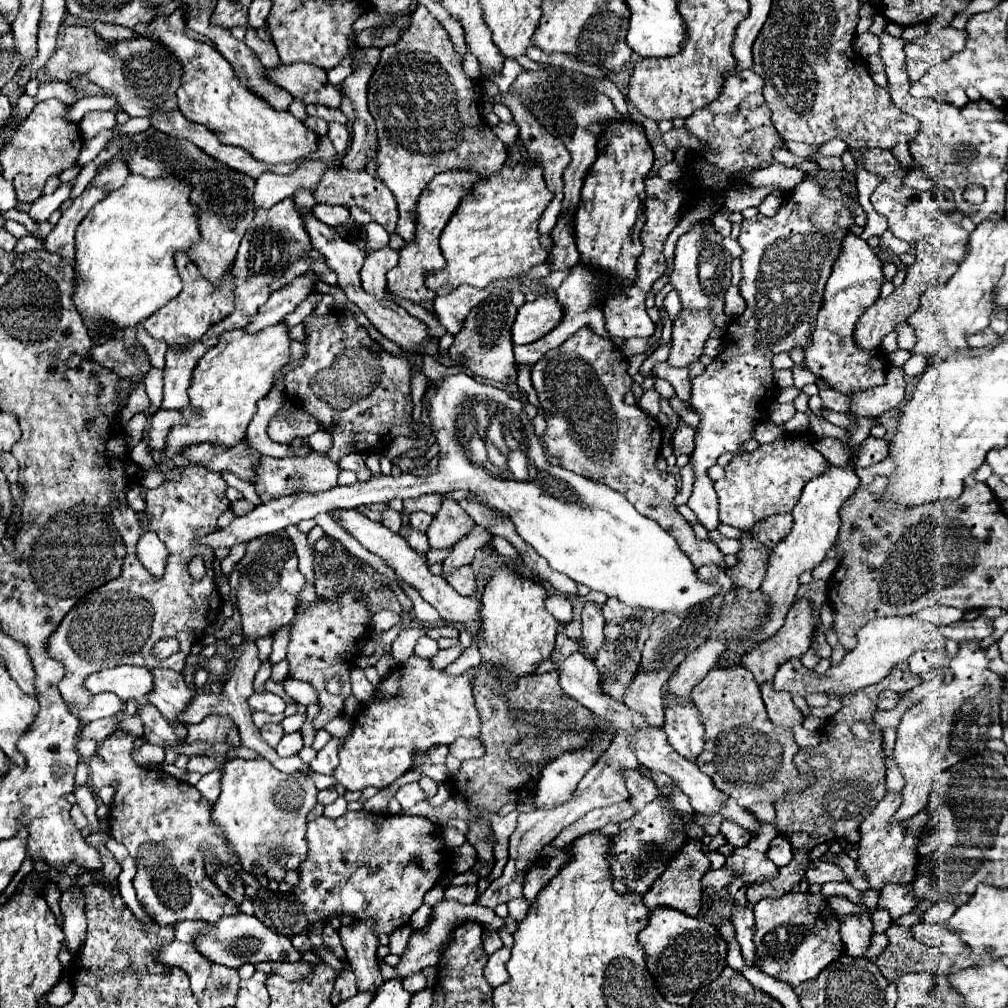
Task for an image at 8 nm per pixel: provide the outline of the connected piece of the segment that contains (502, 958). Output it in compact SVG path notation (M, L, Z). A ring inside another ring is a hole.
M500 948L498 952L494 952L492 956L488 956L488 964L484 968L484 976L490 982L492 988L504 984L510 980L510 974L506 970L506 962L510 960L510 950L508 948Z

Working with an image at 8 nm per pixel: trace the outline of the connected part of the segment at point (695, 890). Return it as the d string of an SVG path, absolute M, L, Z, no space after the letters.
M688 840L686 846L670 860L668 868L664 870L660 880L656 880L652 890L648 894L644 894L643 902L646 908L652 912L656 906L670 906L688 916L696 916L700 910L700 898L702 898L700 880L708 870L710 870L710 858L708 858L708 854L704 854L702 840Z

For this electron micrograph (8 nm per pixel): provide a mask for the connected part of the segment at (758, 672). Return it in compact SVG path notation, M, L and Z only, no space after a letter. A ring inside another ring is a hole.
M796 598L794 606L788 610L784 626L774 636L766 638L756 648L746 652L746 656L742 656L742 666L754 674L754 680L756 680L758 686L762 686L766 682L772 682L778 666L782 666L784 662L788 662L792 658L802 658L808 652L808 648L812 644L812 630L814 630L812 606L808 604L808 600L798 600Z

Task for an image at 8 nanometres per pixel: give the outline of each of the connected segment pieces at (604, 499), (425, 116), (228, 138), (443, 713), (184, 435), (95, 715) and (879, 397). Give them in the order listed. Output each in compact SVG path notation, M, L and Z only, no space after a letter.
M456 374L444 378L444 382L438 386L436 396L430 398L432 404L430 420L434 424L436 442L440 444L440 460L438 470L434 474L424 478L409 472L400 476L381 474L378 478L372 476L368 482L338 486L326 492L316 492L316 494L300 492L292 496L282 496L256 506L252 512L244 516L236 516L226 528L202 536L198 544L208 546L212 550L232 548L236 544L246 544L264 534L274 534L290 524L314 518L316 514L328 512L332 508L356 508L374 502L388 504L394 498L408 500L424 494L446 494L452 490L468 488L476 496L476 500L510 516L510 520L516 526L516 532L540 556L544 556L556 572L566 574L568 578L588 586L590 590L598 590L610 598L618 598L630 608L648 608L656 614L662 612L680 614L696 604L712 600L720 592L718 584L708 584L698 580L696 566L680 550L676 538L670 532L666 532L658 522L642 516L620 492L604 484L594 484L594 480L582 478L556 464L550 464L542 442L530 440L530 434L526 442L528 460L532 470L540 476L540 486L538 480L520 482L512 478L496 478L486 468L476 466L468 458L466 446L458 436L460 414L466 404L478 404L478 402L498 404L496 392L502 390L490 384L476 382L468 374Z
M418 6L416 12L408 18L408 30L400 36L396 44L390 44L382 50L380 68L372 74L372 84L368 88L370 114L376 120L380 152L376 154L378 176L390 188L398 202L400 220L396 232L406 240L414 240L416 232L416 204L422 190L430 180L448 170L468 170L476 172L480 180L486 180L490 174L498 174L508 160L508 148L496 138L488 124L480 124L480 88L466 78L462 70L462 60L454 52L452 40L444 26L428 12L426 6Z
M180 10L170 16L158 16L152 24L140 24L140 28L134 28L134 32L160 40L160 44L168 46L178 56L180 64L184 64L184 82L176 92L180 112L188 120L212 128L222 144L240 146L250 156L256 156L256 160L266 164L290 164L316 152L318 136L306 124L298 122L290 112L276 112L268 108L264 100L252 96L246 86L232 76L232 68L228 68L228 62L224 56L220 56L220 52L186 36L186 22Z
M410 656L406 664L392 670L378 684L378 688L372 696L372 702L364 704L360 708L360 712L356 714L352 734L350 734L350 738L346 738L346 744L340 750L340 766L336 768L334 776L310 774L316 788L318 790L332 788L332 786L336 786L336 780L346 790L362 790L368 786L386 788L414 766L414 752L418 752L418 750L426 752L430 746L436 746L436 744L452 744L460 736L478 738L480 736L480 716L478 716L478 710L474 706L472 680L474 680L474 670L462 672L458 676L450 676L444 670L432 668L430 660Z
M284 322L248 334L246 328L230 330L220 336L218 346L210 348L194 368L190 404L182 410L186 426L174 426L168 434L164 458L170 460L182 452L184 444L222 442L228 448L246 436L246 428L256 412L256 402L266 398L274 386L274 374L290 362L290 334Z
M104 692L104 694L98 694L92 698L92 702L86 706L86 708L80 708L80 710L70 710L78 720L80 724L88 724L92 720L98 720L98 718L106 718L106 716L116 716L120 710L124 708L124 702L118 698L118 696L112 696L110 692Z
M896 366L888 370L888 380L884 386L868 388L858 394L852 394L850 410L854 414L880 416L892 408L896 408L904 400L904 372Z

